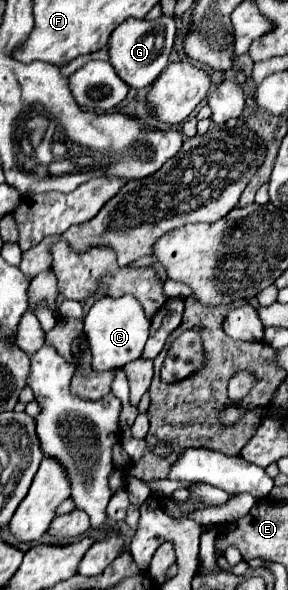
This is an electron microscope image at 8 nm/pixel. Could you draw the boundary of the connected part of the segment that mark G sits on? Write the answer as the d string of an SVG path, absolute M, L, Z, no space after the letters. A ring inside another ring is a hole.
M160 16L156 20L128 18L110 36L110 64L128 86L146 88L166 68L174 44L174 34L176 34L176 22L170 16Z

